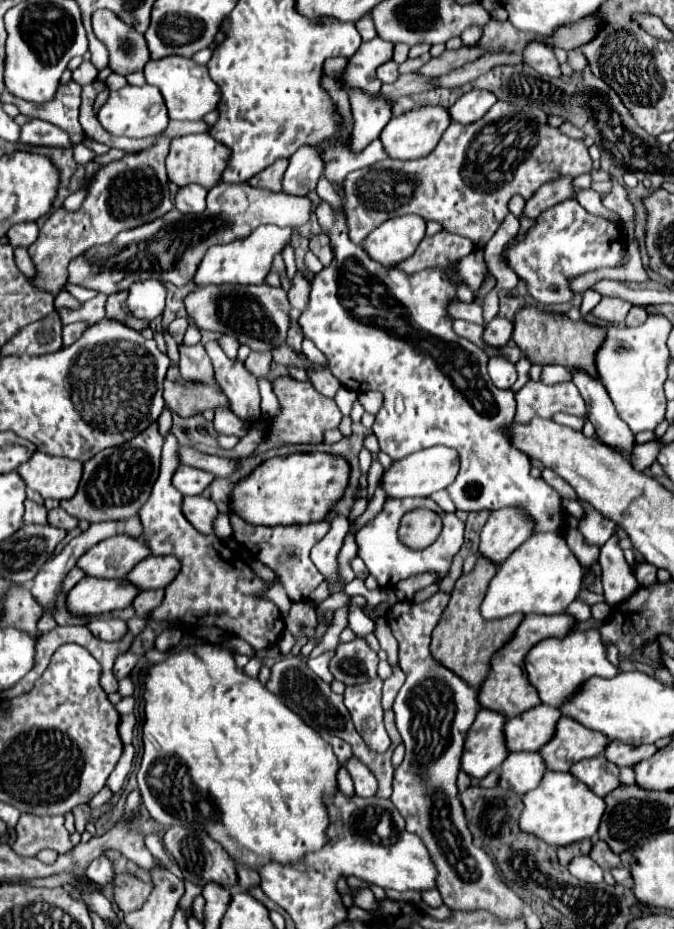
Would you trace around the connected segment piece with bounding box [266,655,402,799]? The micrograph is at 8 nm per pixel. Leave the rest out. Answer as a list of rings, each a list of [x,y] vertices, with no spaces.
[[[290,655],[290,657],[282,657],[278,659],[274,665],[272,665],[272,677],[270,681],[266,683],[266,687],[278,695],[284,703],[288,703],[288,707],[298,713],[304,723],[312,725],[316,731],[328,731],[340,739],[344,739],[346,743],[350,743],[354,755],[376,775],[378,779],[378,797],[390,797],[392,795],[392,777],[394,777],[394,767],[390,763],[392,759],[392,751],[402,743],[400,739],[400,733],[396,729],[396,723],[394,723],[394,713],[392,711],[386,711],[384,713],[384,723],[386,723],[386,731],[392,739],[392,747],[386,751],[386,753],[374,753],[366,747],[366,743],[362,741],[362,737],[358,735],[358,731],[354,729],[352,721],[350,721],[350,715],[348,715],[348,709],[344,707],[342,703],[342,695],[336,695],[332,689],[330,689],[330,683],[318,679],[318,675],[314,675],[314,671],[308,669],[306,665],[306,657],[302,655]]]

